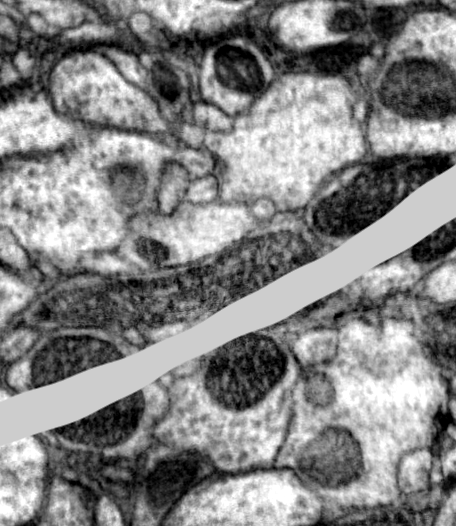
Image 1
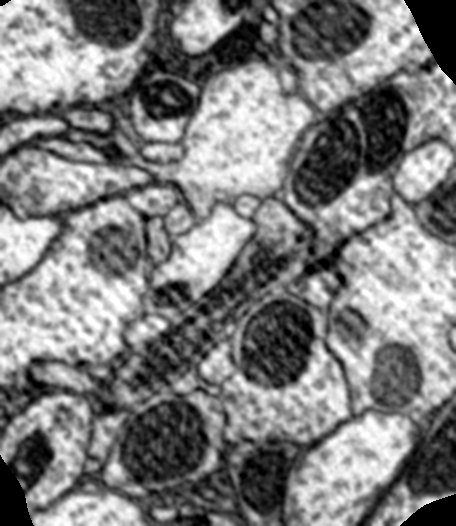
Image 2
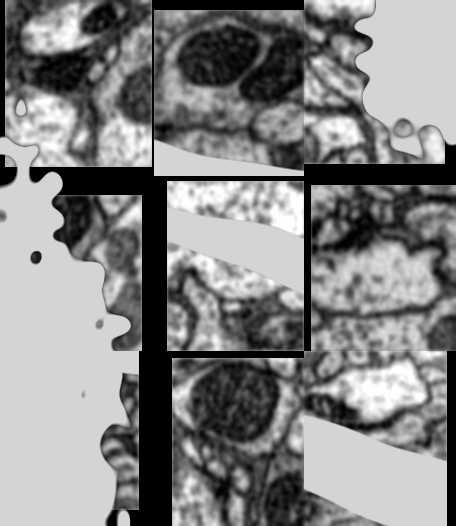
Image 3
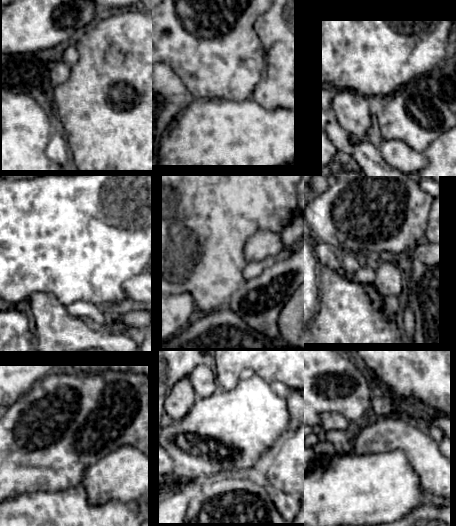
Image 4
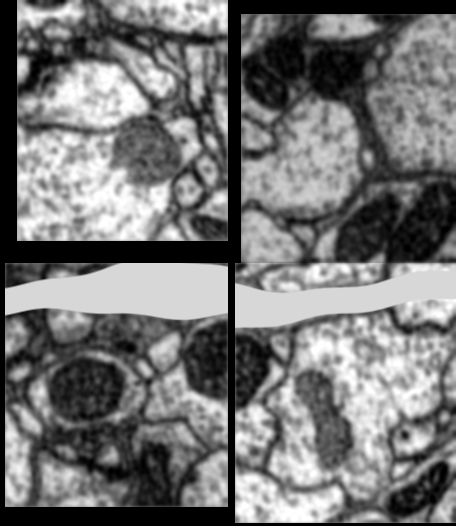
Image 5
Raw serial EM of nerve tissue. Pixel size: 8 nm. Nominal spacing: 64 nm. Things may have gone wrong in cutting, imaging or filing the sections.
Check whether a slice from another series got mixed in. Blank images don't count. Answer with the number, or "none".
none

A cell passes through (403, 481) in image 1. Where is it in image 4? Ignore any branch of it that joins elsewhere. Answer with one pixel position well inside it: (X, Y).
(263, 244)

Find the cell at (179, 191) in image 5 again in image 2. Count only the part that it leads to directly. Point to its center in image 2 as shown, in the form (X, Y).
(160, 240)

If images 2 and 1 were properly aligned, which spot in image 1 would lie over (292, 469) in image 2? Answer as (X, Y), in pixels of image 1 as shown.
(196, 488)

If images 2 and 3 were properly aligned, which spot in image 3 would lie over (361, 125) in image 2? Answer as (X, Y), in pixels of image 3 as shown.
(270, 51)

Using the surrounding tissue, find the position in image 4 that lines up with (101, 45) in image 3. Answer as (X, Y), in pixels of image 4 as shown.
(64, 47)

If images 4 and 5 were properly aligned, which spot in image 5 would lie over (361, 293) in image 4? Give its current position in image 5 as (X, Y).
(80, 475)

